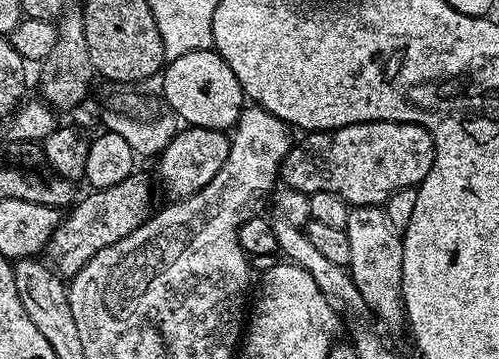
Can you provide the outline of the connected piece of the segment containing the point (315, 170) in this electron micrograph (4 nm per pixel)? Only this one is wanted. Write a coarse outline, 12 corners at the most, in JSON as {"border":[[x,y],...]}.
{"border":[[416,123],[303,136],[283,186],[352,207],[420,186],[436,146]]}

